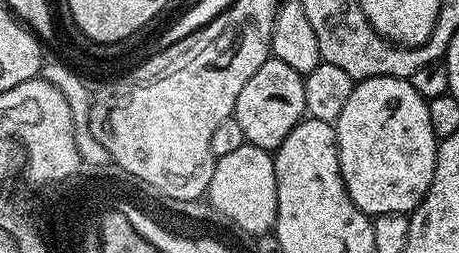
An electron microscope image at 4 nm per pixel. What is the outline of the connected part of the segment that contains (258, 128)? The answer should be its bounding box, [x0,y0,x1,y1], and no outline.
[234,58,306,150]

